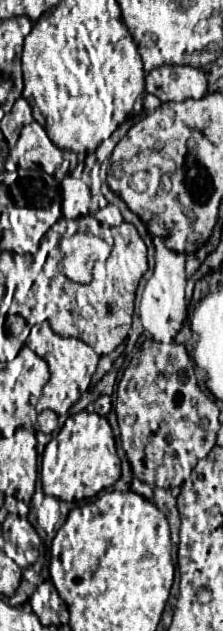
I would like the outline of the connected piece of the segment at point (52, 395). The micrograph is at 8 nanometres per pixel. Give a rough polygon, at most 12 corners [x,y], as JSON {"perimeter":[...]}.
{"perimeter":[[46,321],[26,345],[50,379],[36,411],[66,415],[90,387],[98,355]]}

